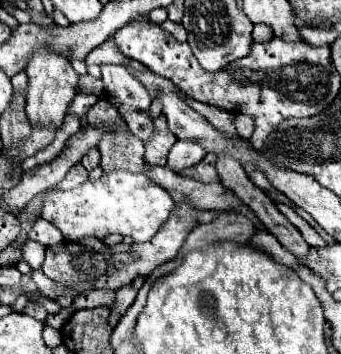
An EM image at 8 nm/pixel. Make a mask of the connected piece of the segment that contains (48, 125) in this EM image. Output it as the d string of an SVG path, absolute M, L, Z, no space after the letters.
M41 48L33 52L33 58L29 60L29 66L25 68L29 76L29 88L27 88L27 104L25 114L31 126L39 126L45 130L59 130L65 114L69 110L69 104L73 102L77 94L79 74L73 70L71 62L67 58L61 58L59 54L53 54L49 48Z

